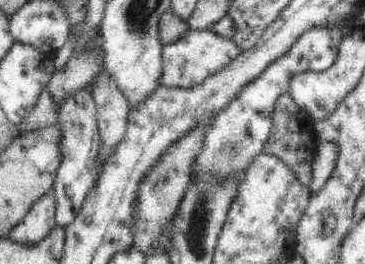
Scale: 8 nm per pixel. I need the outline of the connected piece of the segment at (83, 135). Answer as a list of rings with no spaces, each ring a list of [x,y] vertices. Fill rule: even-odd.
[[[87,88],[66,97],[59,106],[57,118],[61,126],[61,161],[50,190],[54,195],[57,224],[66,226],[78,214],[87,194],[97,182],[97,156],[101,149],[101,138],[97,123],[97,110],[93,97]]]

